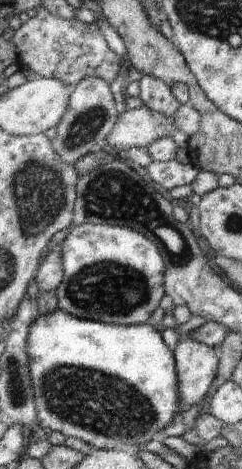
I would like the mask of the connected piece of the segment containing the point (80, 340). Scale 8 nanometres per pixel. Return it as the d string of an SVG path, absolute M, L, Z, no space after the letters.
M56 307L51 312L43 315L38 314L30 326L27 339L26 351L30 356L28 367L30 368L33 381L34 395L39 415L38 428L47 434L50 431L59 431L64 436L78 437L89 443L98 450L120 450L128 449L130 445L142 445L154 440L154 434L162 431L166 425L178 418L182 411L182 395L180 395L179 375L176 367L175 352L164 343L160 331L148 323L121 326L107 324L101 321L82 319L65 312L62 308Z

